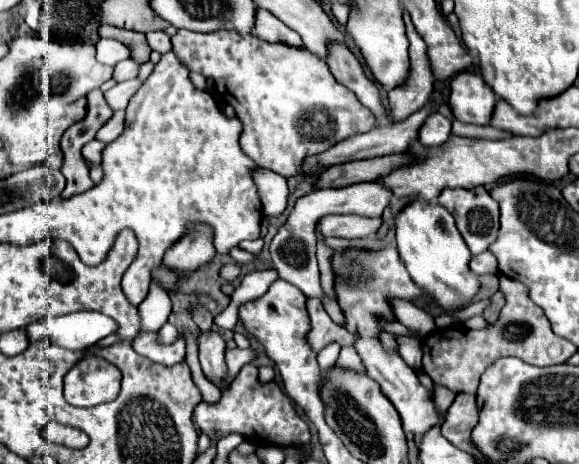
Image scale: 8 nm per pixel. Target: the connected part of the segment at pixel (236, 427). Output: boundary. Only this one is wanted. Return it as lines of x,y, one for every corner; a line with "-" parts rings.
246,364
240,370
236,380
230,384
228,390
222,392
216,404
200,402
194,408
194,424
208,438
214,436
224,438
232,432
244,434
248,438
248,428
250,428
250,438
262,438
262,444
272,444
272,446
304,446
312,438
308,424
298,416
290,396
282,392
282,388
274,380
260,382
258,368
254,364

